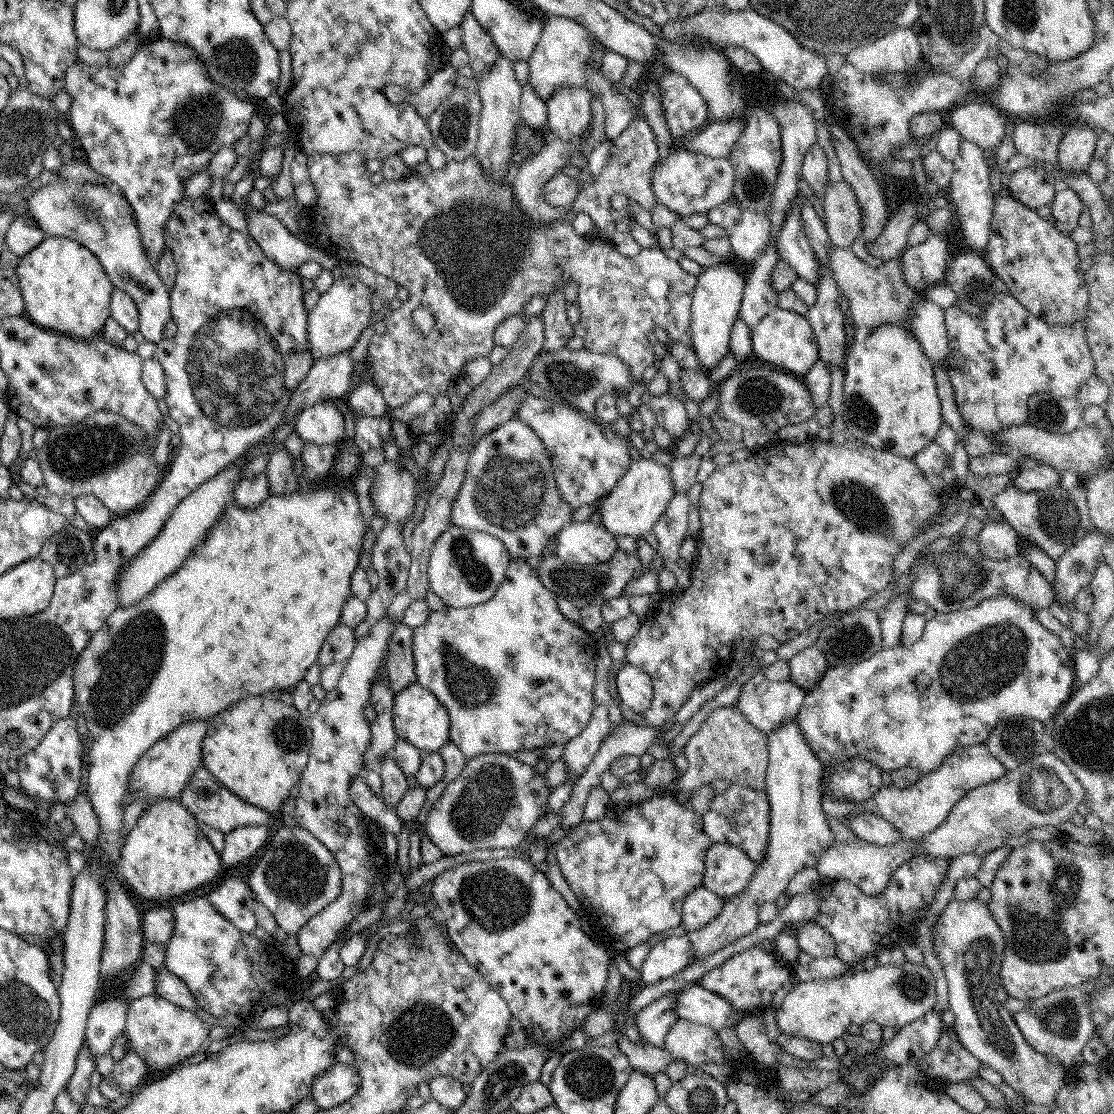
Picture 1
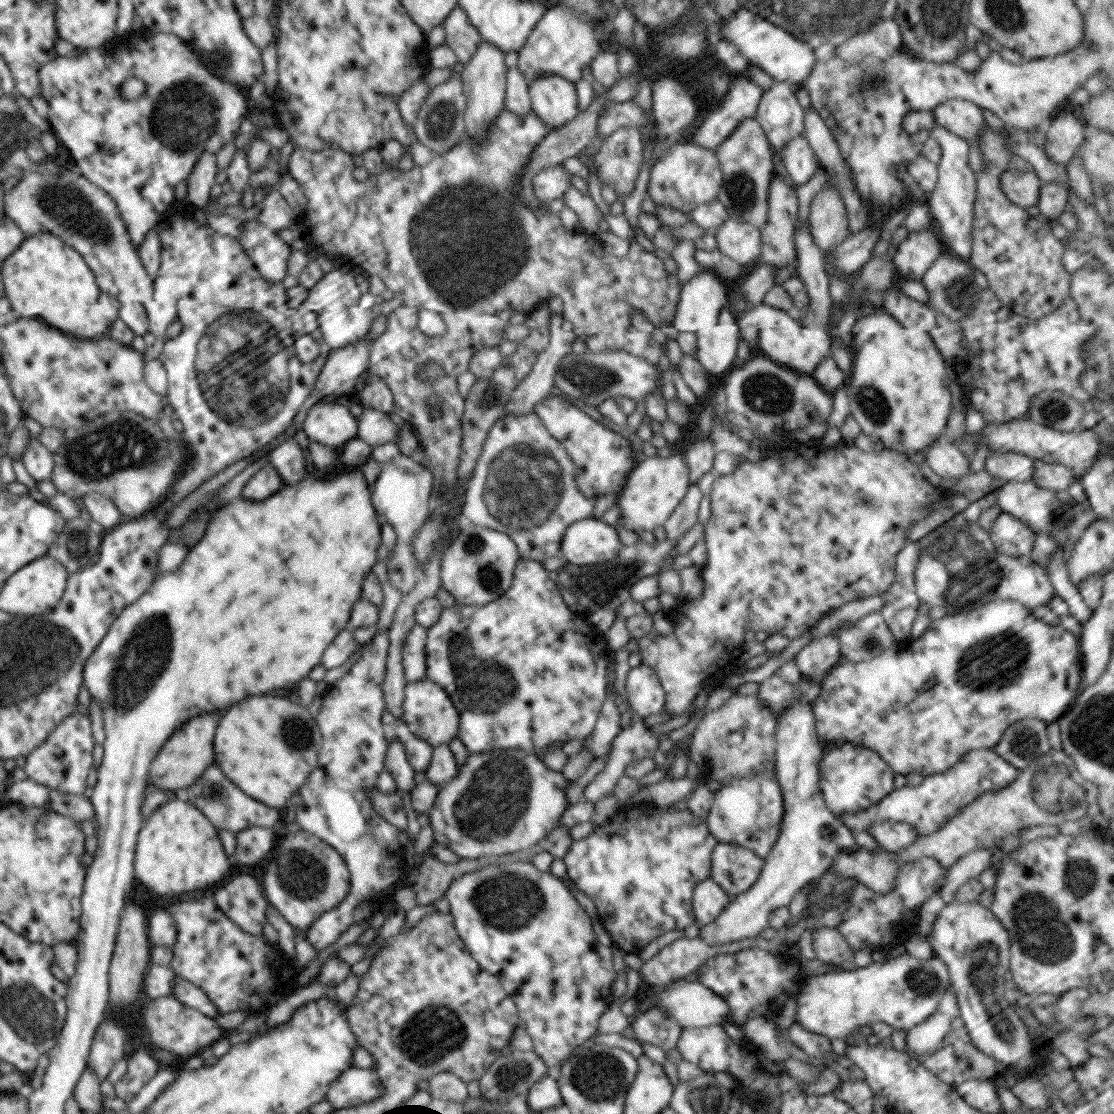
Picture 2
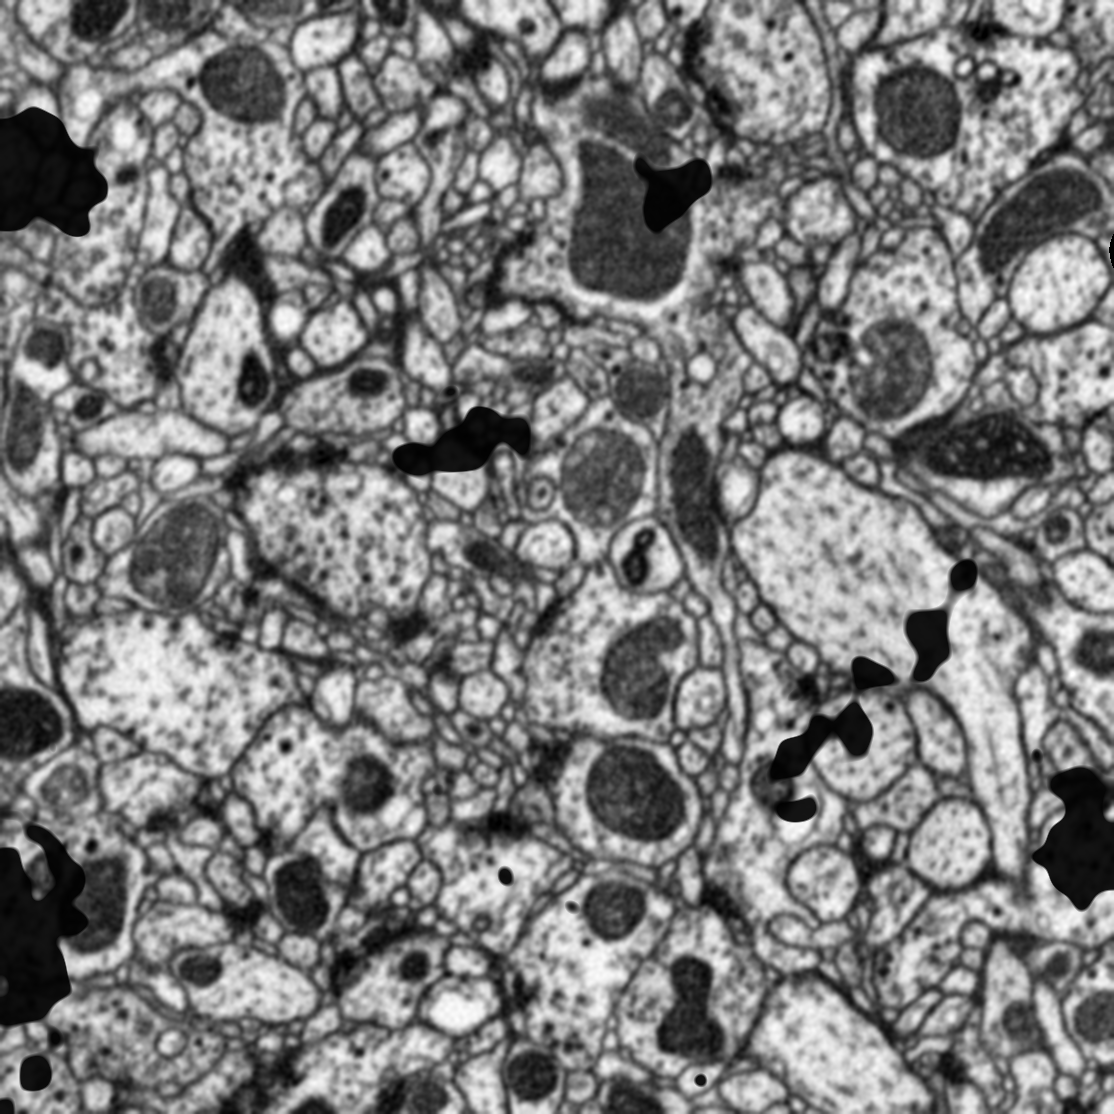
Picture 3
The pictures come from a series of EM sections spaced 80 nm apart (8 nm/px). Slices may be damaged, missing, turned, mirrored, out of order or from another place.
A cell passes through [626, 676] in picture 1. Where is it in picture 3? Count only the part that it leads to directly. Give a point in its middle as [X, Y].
[481, 695]

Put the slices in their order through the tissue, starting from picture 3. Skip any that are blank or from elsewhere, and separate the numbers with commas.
3, 2, 1

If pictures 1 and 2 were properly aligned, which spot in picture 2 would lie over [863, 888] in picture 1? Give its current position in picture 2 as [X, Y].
[875, 888]

